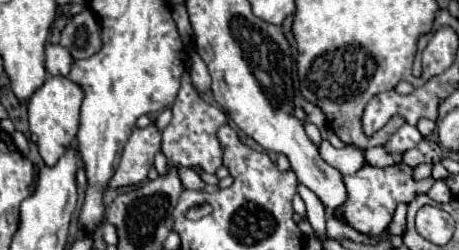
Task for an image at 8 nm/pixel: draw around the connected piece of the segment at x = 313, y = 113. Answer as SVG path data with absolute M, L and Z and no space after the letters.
M306 103L306 105L304 105L304 111L308 113L308 123L314 123L314 125L318 125L320 129L326 125L324 111L320 111L320 107L316 107L314 103Z

